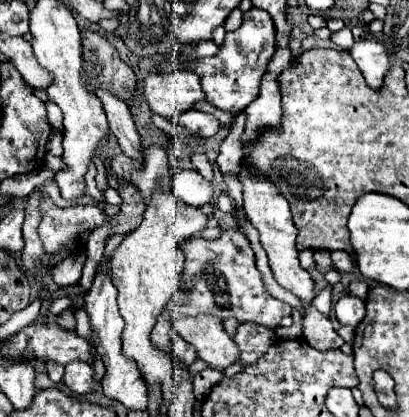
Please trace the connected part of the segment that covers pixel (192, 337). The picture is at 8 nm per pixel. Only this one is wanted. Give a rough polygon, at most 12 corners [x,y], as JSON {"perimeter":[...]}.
{"perimeter":[[214,315],[176,323],[196,355],[224,371],[238,347]]}

